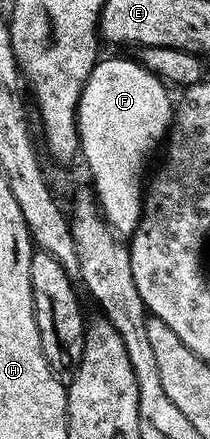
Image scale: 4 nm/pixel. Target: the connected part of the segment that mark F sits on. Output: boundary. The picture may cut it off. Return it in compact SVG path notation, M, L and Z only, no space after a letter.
M108 58L97 61L96 67L90 72L90 76L84 85L84 91L80 97L80 103L76 109L76 123L78 124L78 132L80 133L80 154L82 162L88 165L88 174L92 177L90 183L91 189L94 191L94 197L100 207L100 213L107 220L108 225L116 231L120 236L131 236L136 231L136 226L140 222L140 211L144 209L144 199L142 191L146 186L146 174L144 178L144 169L148 166L148 157L156 150L156 145L163 143L167 139L169 130L172 129L172 116L174 113L174 98L171 98L169 87L163 82L157 74L150 72L146 67L140 65L139 61L128 58Z

